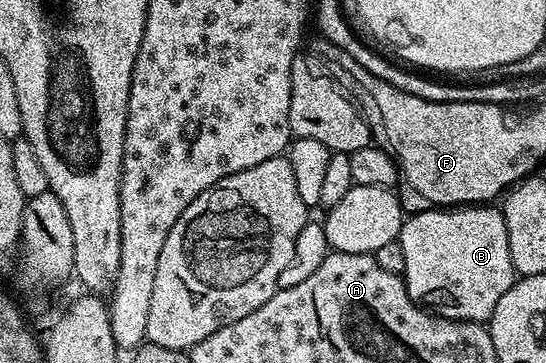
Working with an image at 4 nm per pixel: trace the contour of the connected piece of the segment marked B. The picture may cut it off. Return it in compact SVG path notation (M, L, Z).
M466 204L461 208L426 208L423 214L414 214L405 219L402 223L402 233L400 241L404 250L404 272L402 277L406 283L406 291L413 302L419 306L438 314L441 318L455 318L465 322L489 323L492 312L496 312L496 304L500 304L500 296L512 288L516 280L514 265L512 264L512 252L508 248L508 228L504 224L504 216L501 209L494 204Z

